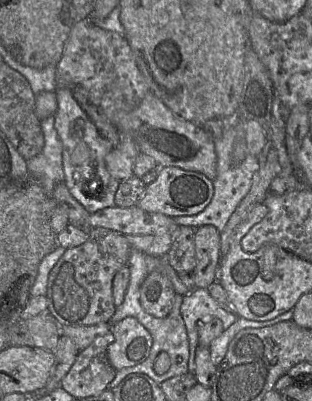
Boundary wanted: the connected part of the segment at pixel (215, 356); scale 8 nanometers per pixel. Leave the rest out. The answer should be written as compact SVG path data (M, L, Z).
M292 310L282 313L271 320L265 321L254 321L245 319L243 317L238 317L237 320L230 327L225 329L223 333L219 337L214 339L209 345L209 351L212 362L215 365L218 365L223 360L229 342L240 330L245 328L265 328L268 326L272 326L278 322L290 321L292 320L292 317L293 317Z

